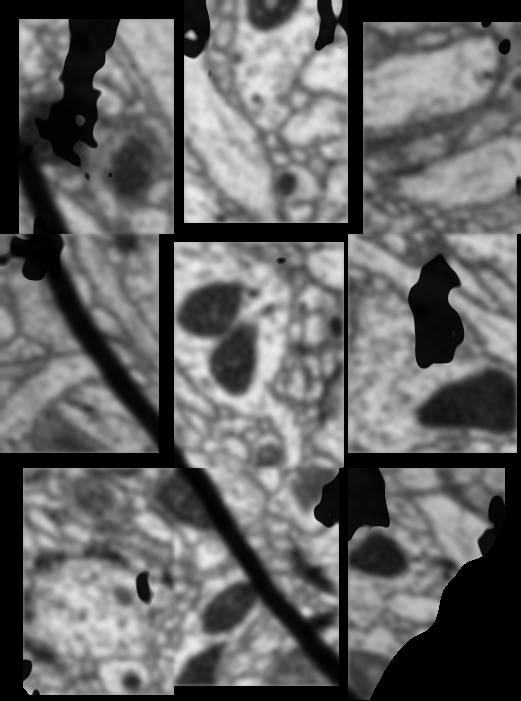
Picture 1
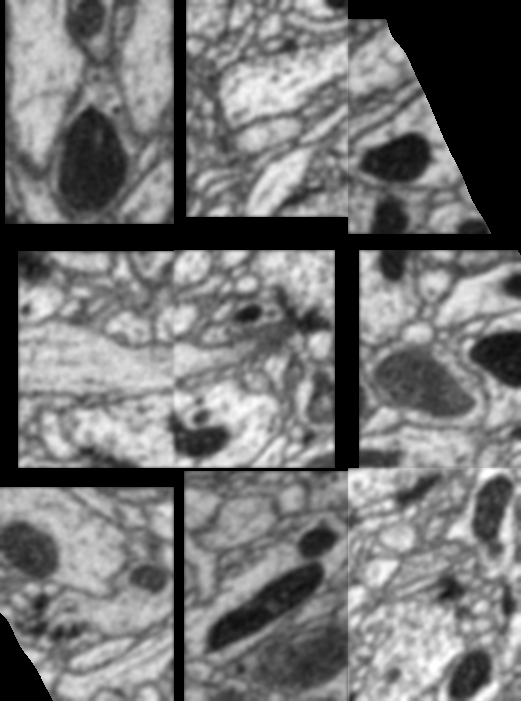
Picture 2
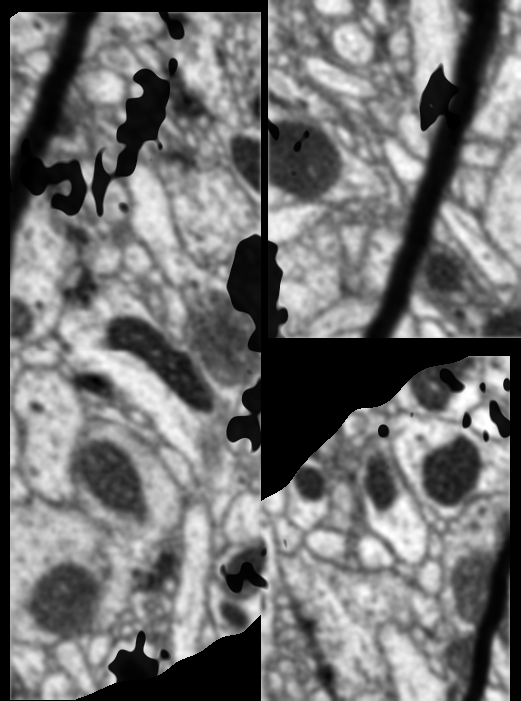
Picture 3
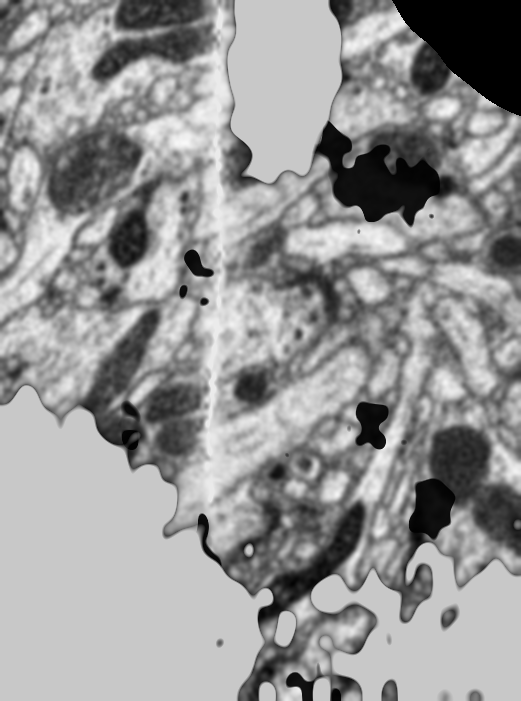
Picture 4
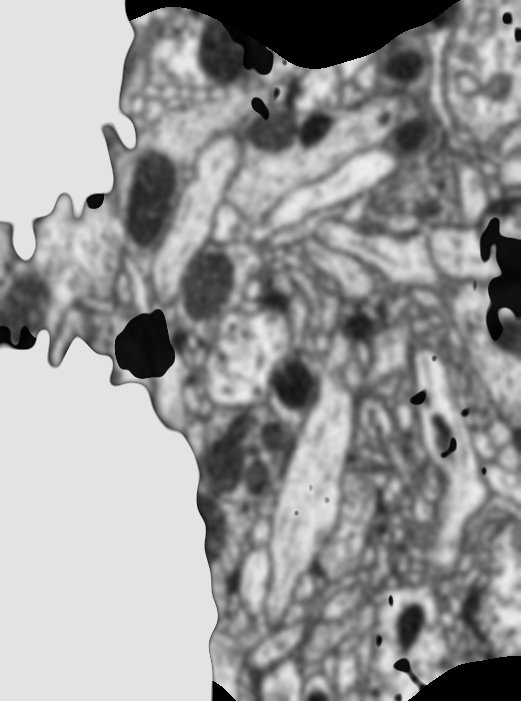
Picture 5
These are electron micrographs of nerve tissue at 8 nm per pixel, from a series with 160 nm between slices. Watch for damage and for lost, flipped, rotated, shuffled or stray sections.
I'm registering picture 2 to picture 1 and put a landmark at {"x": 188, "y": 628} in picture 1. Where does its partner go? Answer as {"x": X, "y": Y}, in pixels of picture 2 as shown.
{"x": 475, "y": 578}

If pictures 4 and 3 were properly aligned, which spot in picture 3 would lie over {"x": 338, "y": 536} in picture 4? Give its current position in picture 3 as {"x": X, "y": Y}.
{"x": 305, "y": 14}

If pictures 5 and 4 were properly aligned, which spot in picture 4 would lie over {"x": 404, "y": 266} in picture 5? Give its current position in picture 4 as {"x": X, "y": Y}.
{"x": 423, "y": 366}

